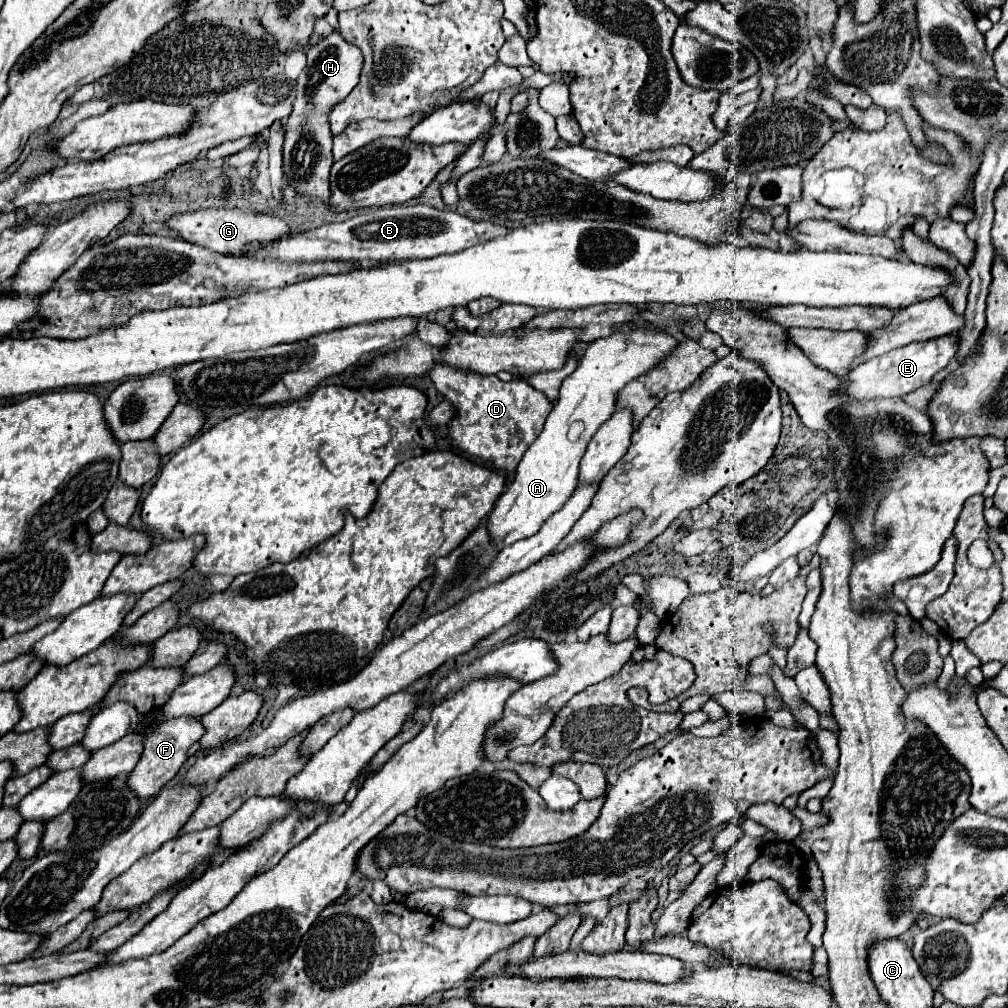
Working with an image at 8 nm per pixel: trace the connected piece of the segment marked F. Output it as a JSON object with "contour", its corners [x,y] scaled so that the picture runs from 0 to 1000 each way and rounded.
{"contour":[[[196,712],[169,714],[169,716],[159,718],[153,726],[145,728],[143,746],[139,750],[139,756],[135,758],[135,762],[125,772],[127,782],[131,782],[131,786],[135,786],[139,796],[153,792],[175,770],[175,766],[179,764],[179,760],[187,752],[187,742],[190,738],[194,738],[200,732],[200,728],[202,728],[202,720],[196,716]]]}

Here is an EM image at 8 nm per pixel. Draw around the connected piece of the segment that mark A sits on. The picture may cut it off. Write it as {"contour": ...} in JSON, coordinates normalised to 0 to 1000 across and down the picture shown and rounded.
{"contour":[[[633,319],[623,325],[623,329],[607,329],[579,345],[573,365],[556,385],[554,397],[540,419],[540,427],[518,452],[510,478],[494,494],[492,504],[484,512],[486,532],[496,546],[512,536],[532,530],[540,516],[558,504],[573,480],[573,460],[585,435],[591,431],[595,421],[611,409],[611,389],[615,389],[623,377],[629,377],[631,373],[651,365],[651,361],[657,361],[667,345],[675,341],[675,333],[679,333],[679,329],[673,325],[667,327],[663,323]]]}

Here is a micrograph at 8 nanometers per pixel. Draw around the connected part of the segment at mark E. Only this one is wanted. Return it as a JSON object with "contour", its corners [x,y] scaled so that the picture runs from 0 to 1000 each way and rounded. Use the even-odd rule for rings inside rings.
{"contour":[[[940,331],[933,335],[925,335],[921,339],[905,339],[897,345],[889,345],[877,353],[869,353],[857,361],[851,361],[837,377],[839,377],[839,391],[847,395],[883,395],[883,393],[897,393],[905,387],[911,387],[925,379],[925,375],[937,367],[942,357],[948,355],[952,345],[952,333]]]}

